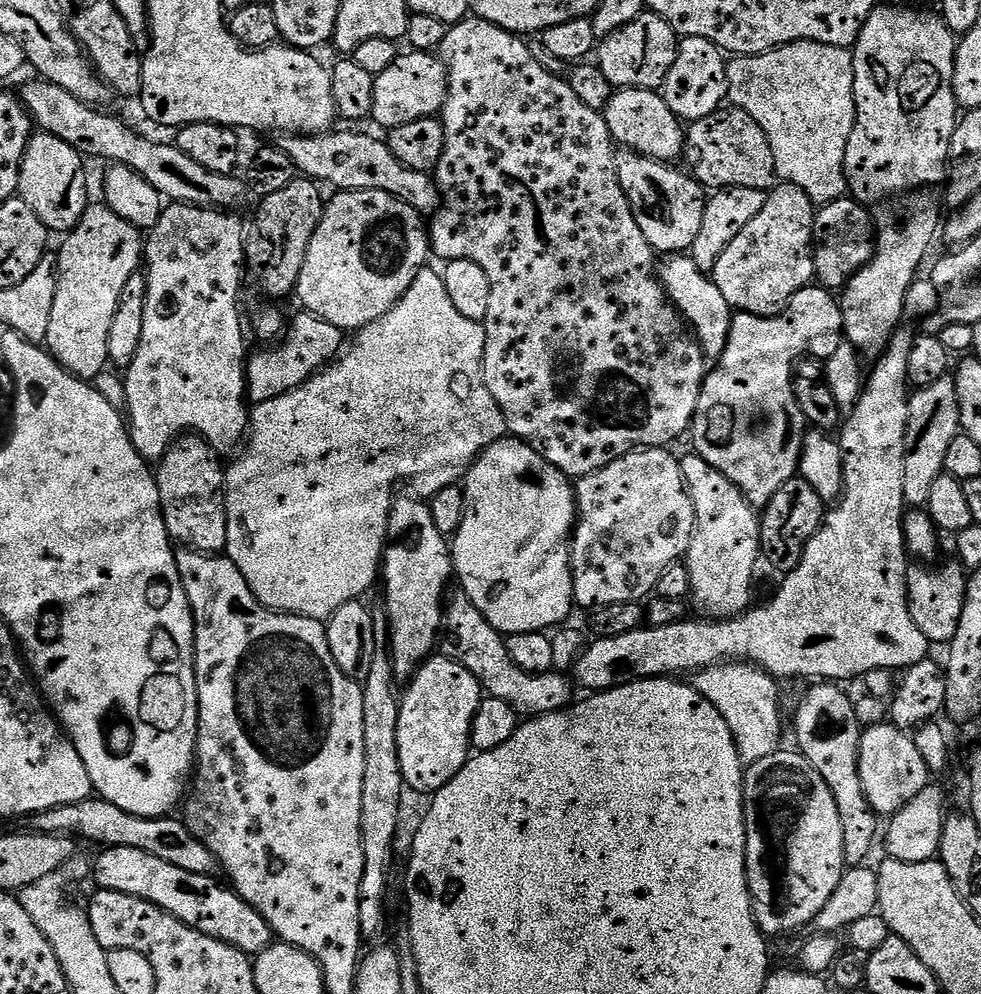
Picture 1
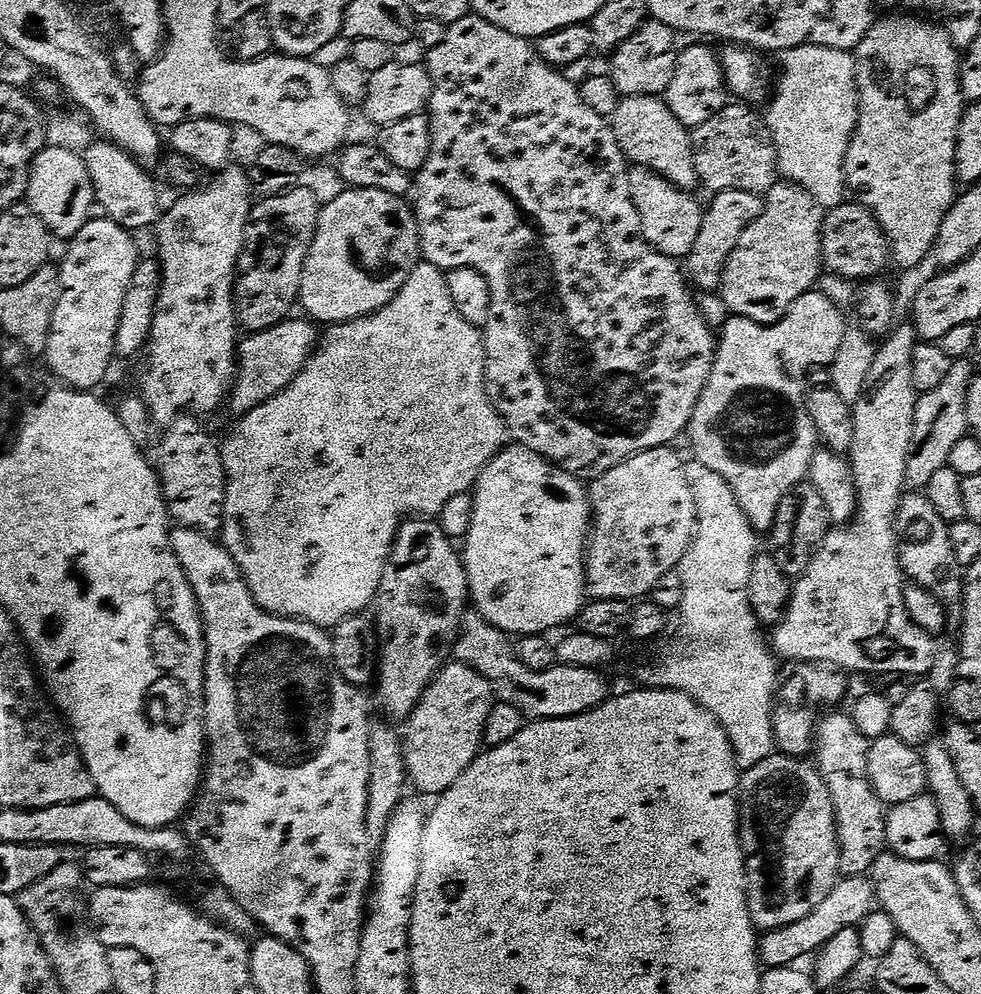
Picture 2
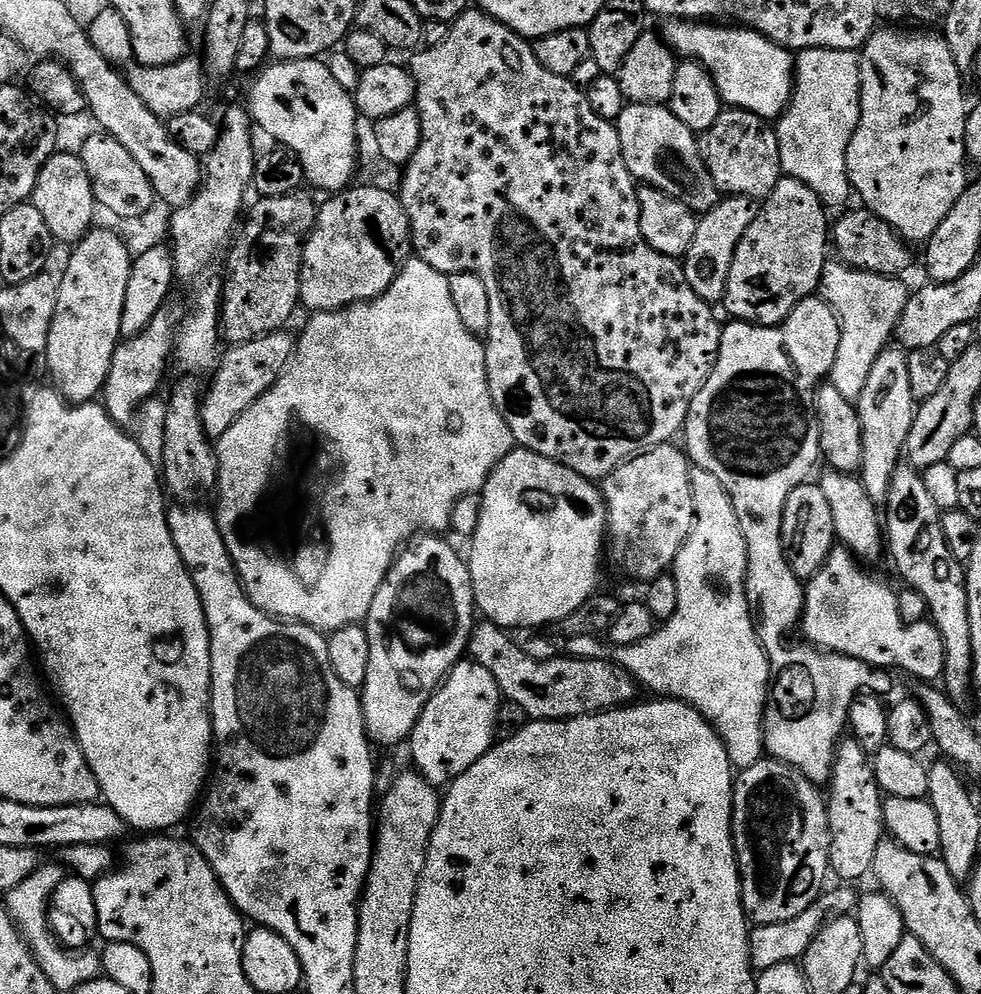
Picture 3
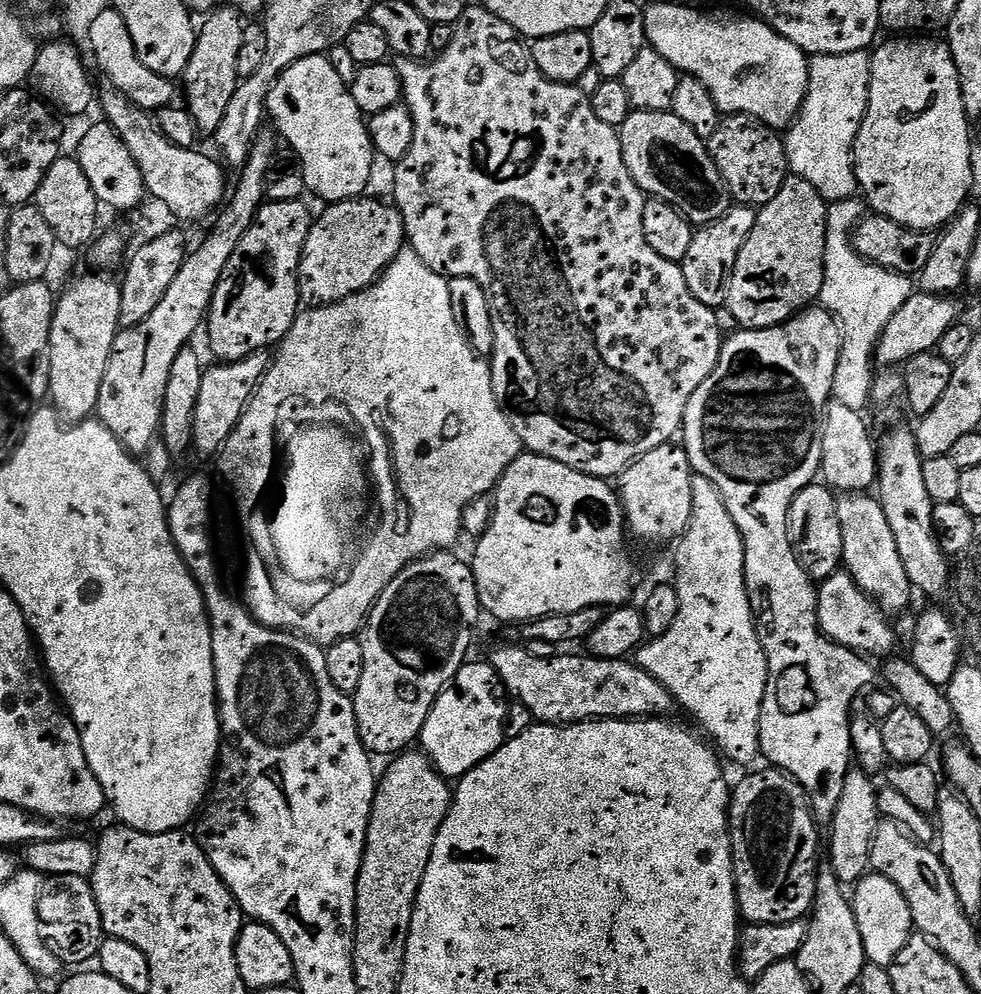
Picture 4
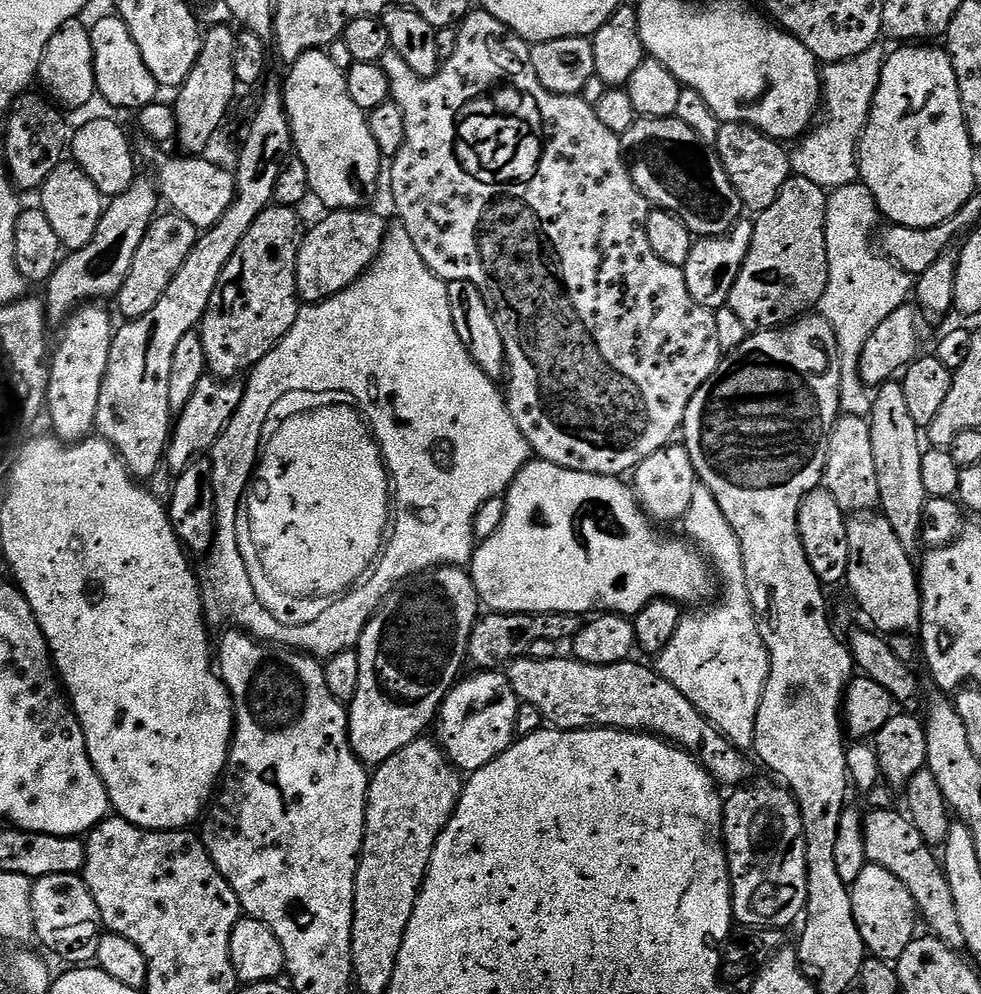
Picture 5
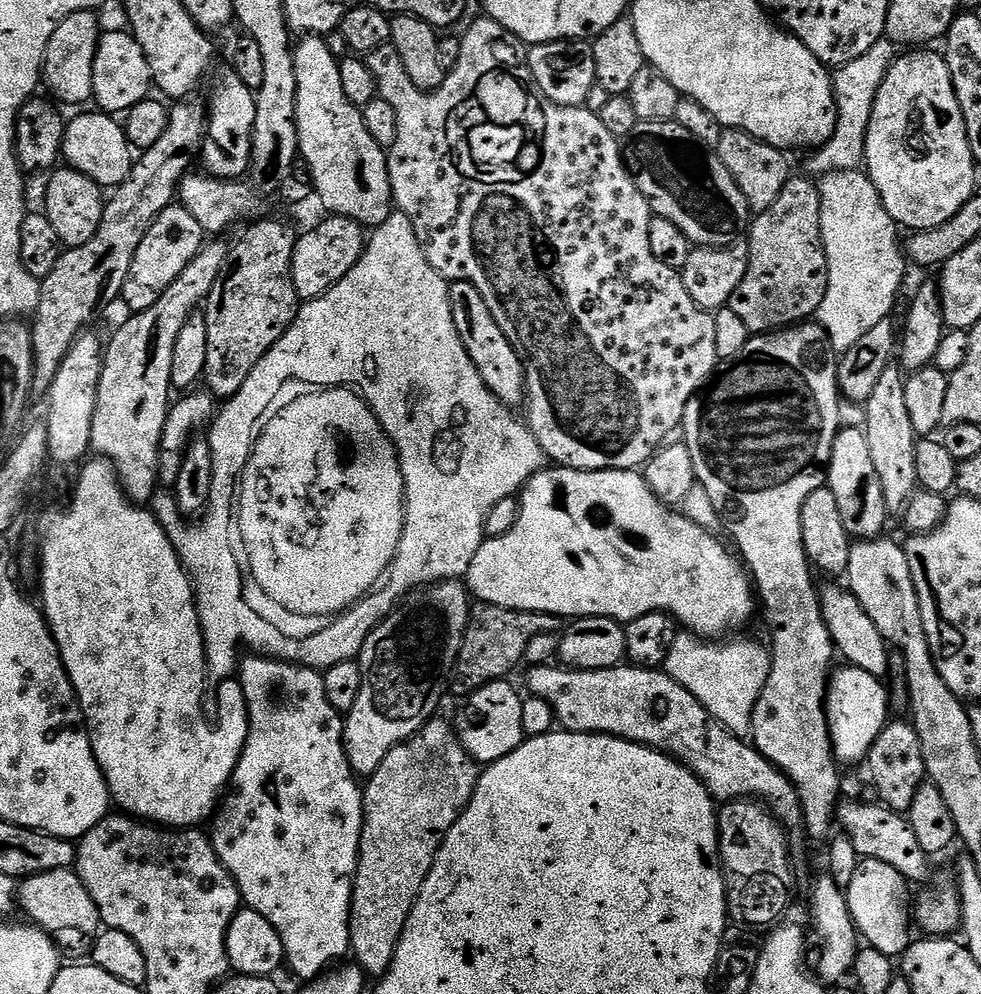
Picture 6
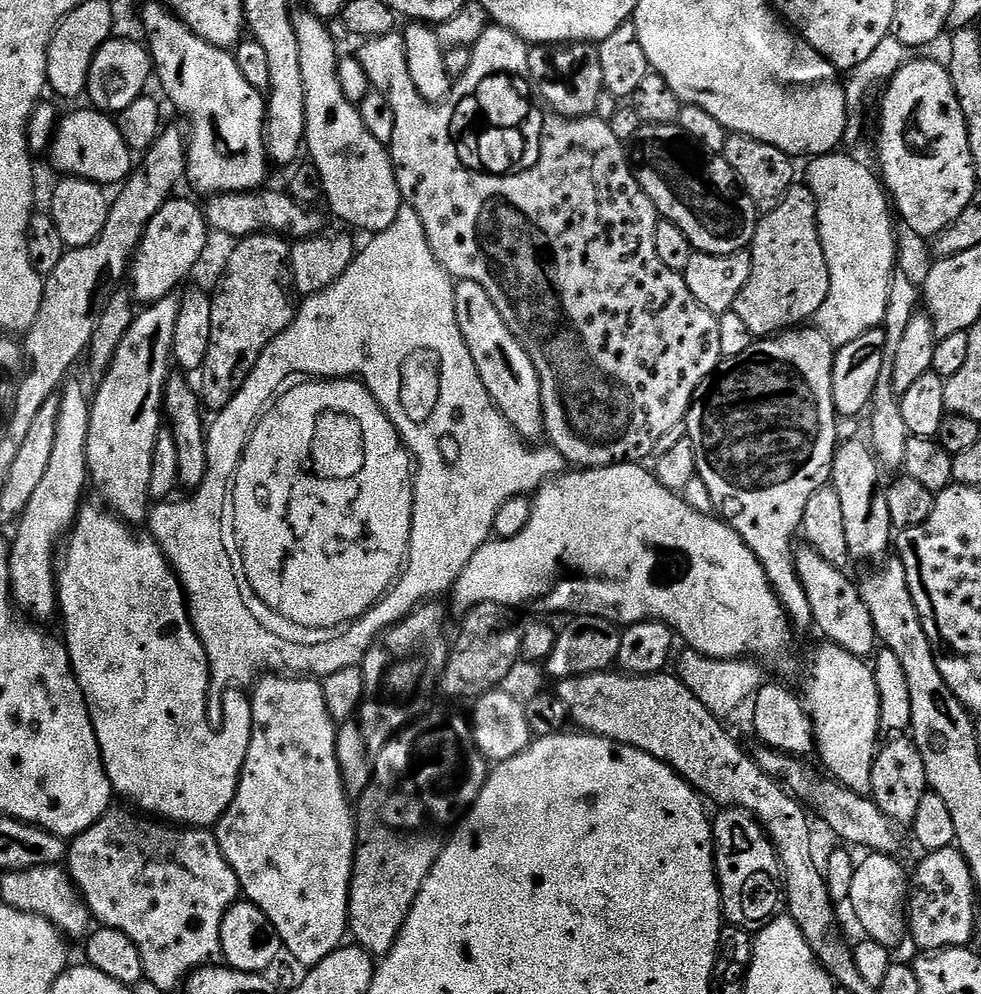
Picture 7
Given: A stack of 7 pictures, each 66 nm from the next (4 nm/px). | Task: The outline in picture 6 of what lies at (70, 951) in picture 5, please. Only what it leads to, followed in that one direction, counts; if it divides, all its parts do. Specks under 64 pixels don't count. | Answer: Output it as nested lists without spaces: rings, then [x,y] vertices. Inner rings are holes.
[[[72,868],[46,870],[33,876],[23,877],[18,884],[18,908],[37,928],[51,936],[61,953],[84,952],[91,949],[92,941],[102,930],[102,921],[94,898],[80,881],[80,875]]]

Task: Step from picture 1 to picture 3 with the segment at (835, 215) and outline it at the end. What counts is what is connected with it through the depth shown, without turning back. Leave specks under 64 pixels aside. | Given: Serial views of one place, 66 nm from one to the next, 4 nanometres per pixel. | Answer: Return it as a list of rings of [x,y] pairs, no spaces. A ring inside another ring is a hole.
[[[856,206],[853,212],[844,210],[835,217],[830,228],[830,244],[835,255],[843,263],[863,272],[873,272],[883,276],[903,277],[904,271],[912,264],[912,252],[909,241],[902,239],[878,214],[869,212],[863,206]]]

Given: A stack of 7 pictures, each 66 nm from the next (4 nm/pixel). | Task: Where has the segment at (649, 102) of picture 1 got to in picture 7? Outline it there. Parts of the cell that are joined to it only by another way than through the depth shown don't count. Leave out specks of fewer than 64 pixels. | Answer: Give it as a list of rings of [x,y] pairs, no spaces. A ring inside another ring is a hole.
[[[679,123],[641,124],[638,134],[634,134],[630,142],[630,163],[632,173],[636,175],[636,180],[650,198],[650,202],[654,202],[657,213],[674,226],[678,226],[678,230],[686,234],[695,251],[725,256],[743,252],[751,245],[758,223],[754,202],[750,202],[723,155],[709,154],[701,150],[696,141],[690,138],[690,134],[680,128]]]

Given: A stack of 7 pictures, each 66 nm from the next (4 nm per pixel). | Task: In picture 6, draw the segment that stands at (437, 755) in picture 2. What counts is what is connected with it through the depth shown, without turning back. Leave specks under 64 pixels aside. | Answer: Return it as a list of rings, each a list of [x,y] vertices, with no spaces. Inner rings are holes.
[[[507,679],[492,680],[476,689],[467,697],[464,709],[454,719],[456,736],[460,744],[477,765],[487,766],[495,760],[506,758],[526,737],[522,730],[522,706],[524,700],[516,693],[516,688]]]

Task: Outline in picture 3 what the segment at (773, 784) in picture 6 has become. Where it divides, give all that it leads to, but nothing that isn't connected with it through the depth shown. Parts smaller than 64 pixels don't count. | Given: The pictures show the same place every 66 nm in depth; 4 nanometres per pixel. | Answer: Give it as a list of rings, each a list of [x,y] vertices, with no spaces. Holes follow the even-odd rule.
[[[483,621],[473,629],[468,654],[494,675],[507,703],[522,706],[532,720],[573,720],[579,716],[606,712],[610,708],[622,708],[637,699],[636,681],[611,659],[557,658],[538,662],[509,636],[505,629],[497,627],[492,621]]]

